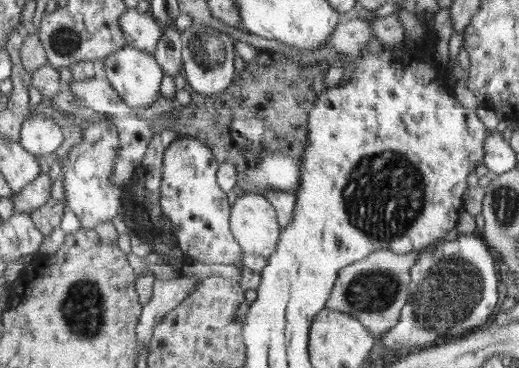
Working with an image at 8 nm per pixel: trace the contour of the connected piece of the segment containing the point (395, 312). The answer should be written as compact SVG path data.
M379 250L372 256L341 269L327 307L355 315L374 337L380 339L400 321L401 313L410 298L410 275L418 257L418 252L400 254L391 250Z

